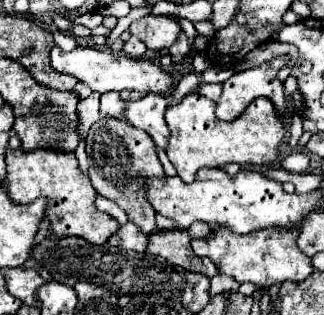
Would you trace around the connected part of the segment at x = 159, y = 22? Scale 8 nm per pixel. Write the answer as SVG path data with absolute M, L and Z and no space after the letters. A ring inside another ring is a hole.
M145 16L129 26L129 32L137 36L149 50L169 48L177 34L181 32L179 24L167 16Z

